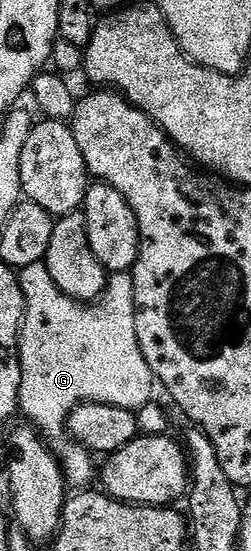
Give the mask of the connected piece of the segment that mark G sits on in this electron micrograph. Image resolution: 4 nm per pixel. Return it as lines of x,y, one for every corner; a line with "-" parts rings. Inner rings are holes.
35,262
23,267
19,271
18,277
20,287
24,293
24,322
20,326
20,371
22,372
22,380
20,381
20,404
18,410
21,415
25,414
28,417
25,419
35,426
45,439
53,440
52,438
65,437
70,412
73,408
82,405
84,402
101,402
111,406
121,406
135,412
140,407
146,405
147,402
153,401
152,386
154,387
154,379
152,377
152,370
142,356
142,348
138,344
138,336
136,335
136,301
134,300
134,280
131,273
112,274
108,280
108,287
91,304
75,302
73,298
63,294
58,288
58,284
54,284
54,280
43,262

